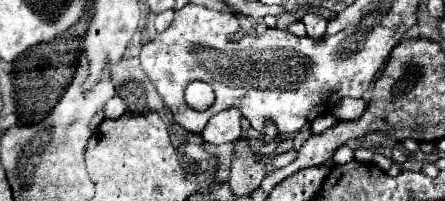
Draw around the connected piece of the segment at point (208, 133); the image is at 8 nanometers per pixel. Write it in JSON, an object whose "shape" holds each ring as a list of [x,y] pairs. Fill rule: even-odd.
{"shape":[[[233,107],[223,113],[217,113],[209,119],[209,125],[201,131],[201,137],[211,145],[233,143],[241,137],[241,117],[241,111]]]}

